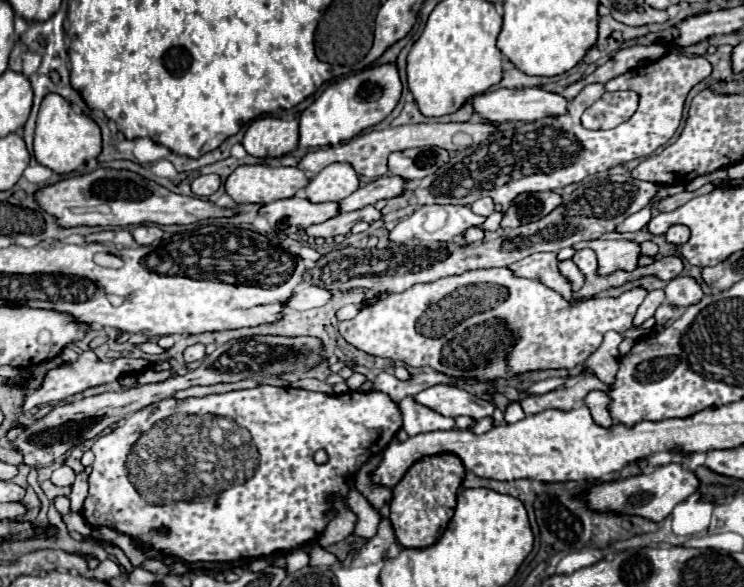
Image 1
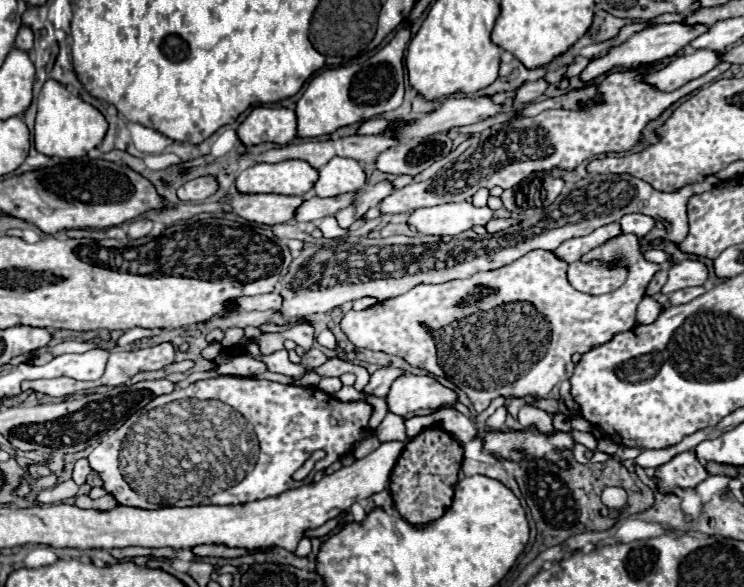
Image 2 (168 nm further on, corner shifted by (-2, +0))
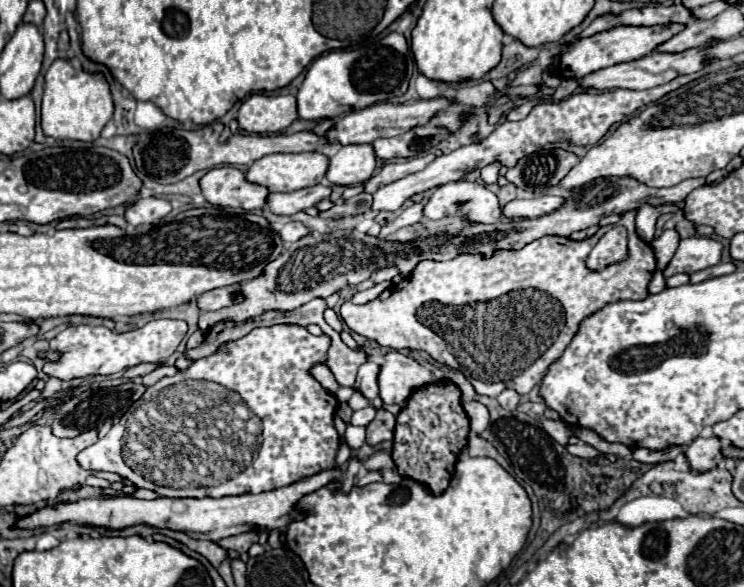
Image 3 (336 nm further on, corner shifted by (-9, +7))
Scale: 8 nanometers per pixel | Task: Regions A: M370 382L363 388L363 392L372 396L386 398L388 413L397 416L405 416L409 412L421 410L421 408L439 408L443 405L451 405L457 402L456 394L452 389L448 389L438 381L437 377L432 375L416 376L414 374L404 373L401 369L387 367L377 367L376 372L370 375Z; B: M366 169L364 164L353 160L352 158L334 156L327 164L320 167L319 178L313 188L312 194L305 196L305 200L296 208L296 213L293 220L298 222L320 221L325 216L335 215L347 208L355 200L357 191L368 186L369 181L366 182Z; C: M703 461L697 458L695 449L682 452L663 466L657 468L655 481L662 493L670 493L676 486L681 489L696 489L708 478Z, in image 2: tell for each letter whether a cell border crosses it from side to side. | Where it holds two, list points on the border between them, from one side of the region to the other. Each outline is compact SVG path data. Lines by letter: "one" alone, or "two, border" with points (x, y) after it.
A: two, border (405, 373), (402, 373), (391, 384), (385, 397)
B: two, border (356, 193), (350, 191), (325, 197), (312, 194)
C: one

